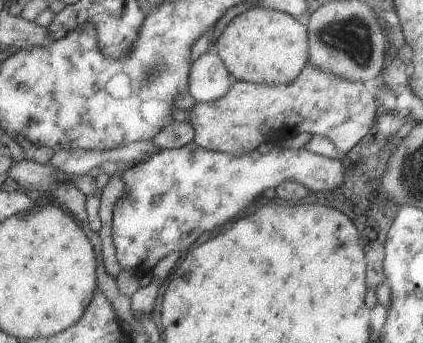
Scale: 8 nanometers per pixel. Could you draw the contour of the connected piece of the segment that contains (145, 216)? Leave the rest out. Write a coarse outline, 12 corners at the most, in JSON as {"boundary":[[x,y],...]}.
{"boundary":[[303,148],[163,150],[123,173],[121,269],[176,251],[284,181],[322,193],[344,167]]}

